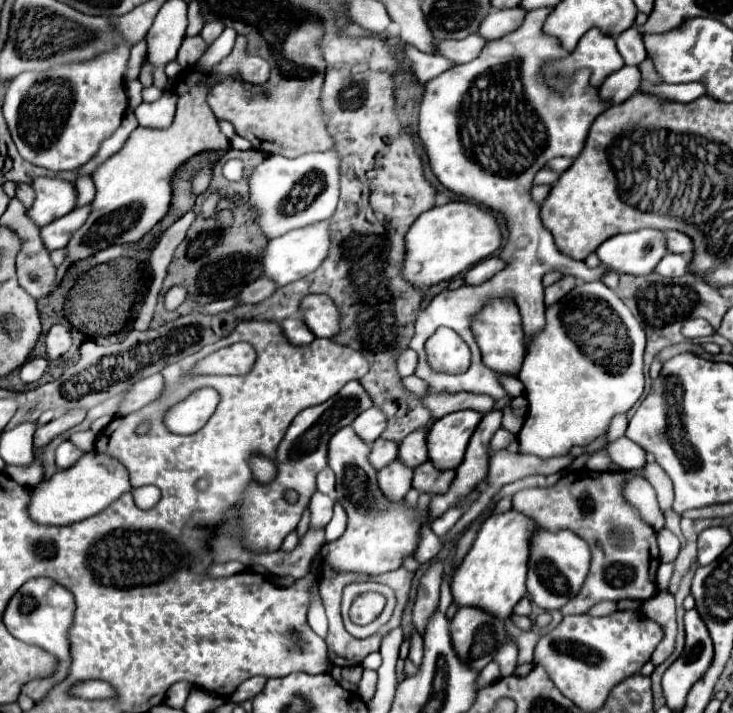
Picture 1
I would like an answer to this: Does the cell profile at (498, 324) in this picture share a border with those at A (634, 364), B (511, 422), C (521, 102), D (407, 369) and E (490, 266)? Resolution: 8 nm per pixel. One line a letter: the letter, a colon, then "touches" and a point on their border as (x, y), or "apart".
A: touches (522, 363)
B: apart
C: touches (476, 339)
D: apart
E: apart

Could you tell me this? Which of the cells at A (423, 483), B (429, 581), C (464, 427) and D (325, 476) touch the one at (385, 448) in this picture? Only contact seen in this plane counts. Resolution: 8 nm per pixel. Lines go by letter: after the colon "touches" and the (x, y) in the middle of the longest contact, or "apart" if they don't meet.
A: apart
B: apart
C: apart
D: apart

